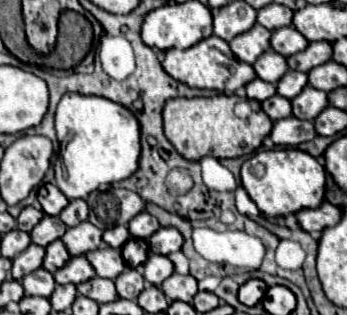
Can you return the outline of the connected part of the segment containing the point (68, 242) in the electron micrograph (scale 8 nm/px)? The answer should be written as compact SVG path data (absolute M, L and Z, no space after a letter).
M82 221L80 225L66 229L62 241L70 255L84 255L86 251L98 249L102 245L102 231L96 225Z

